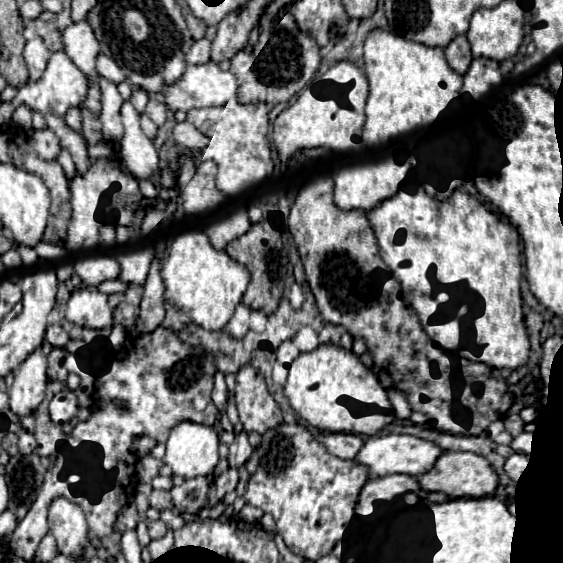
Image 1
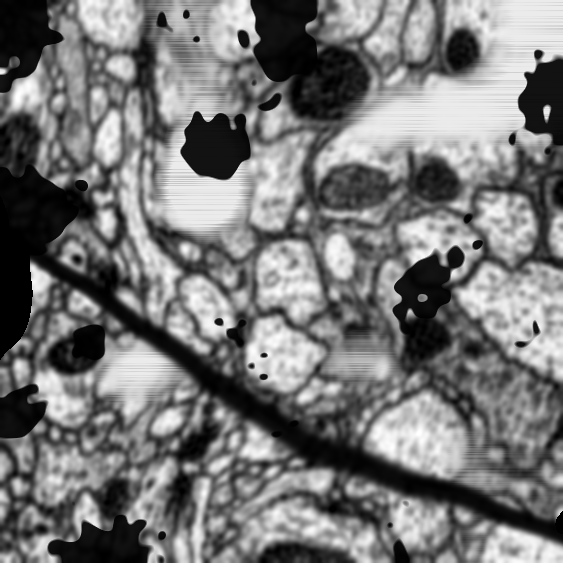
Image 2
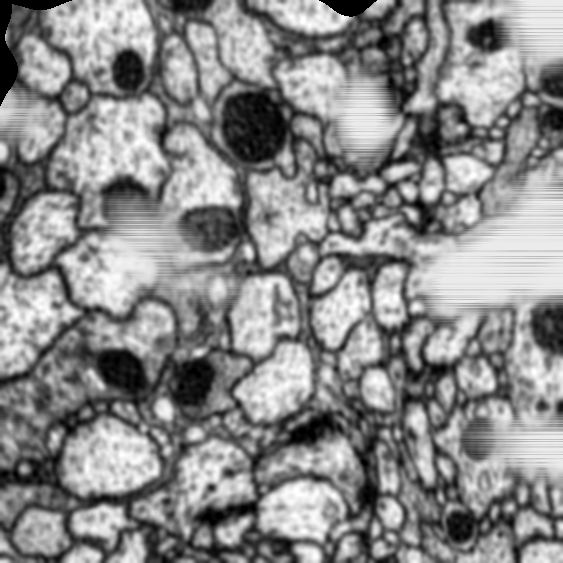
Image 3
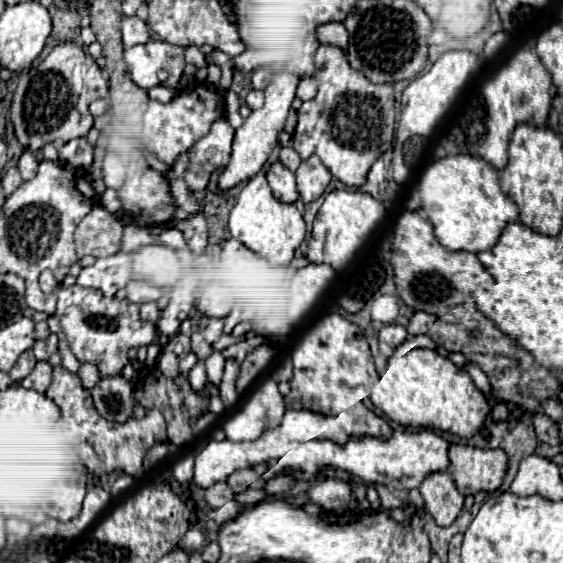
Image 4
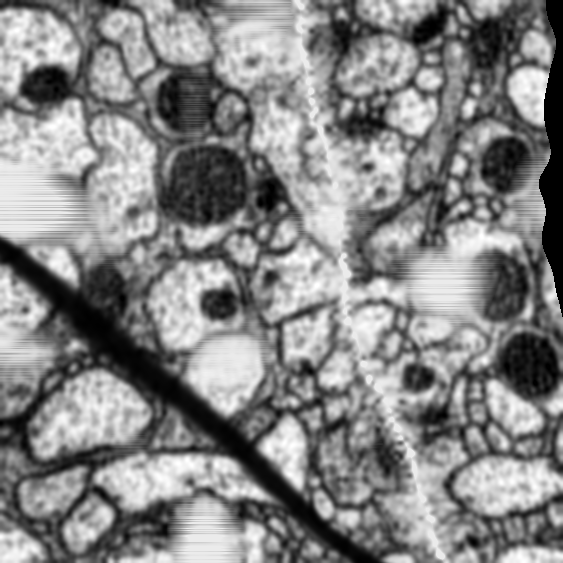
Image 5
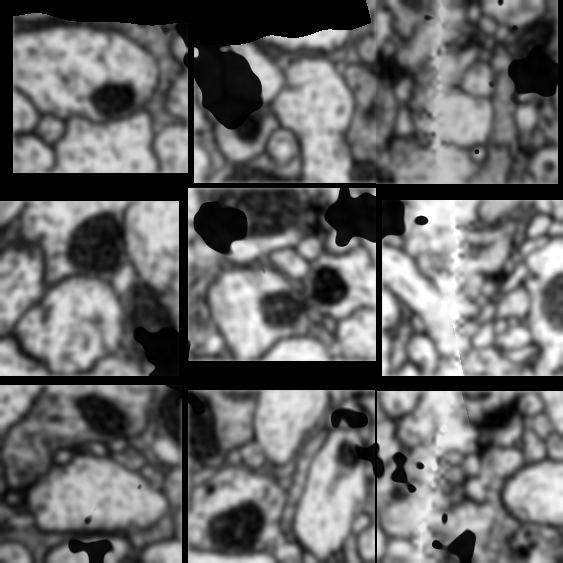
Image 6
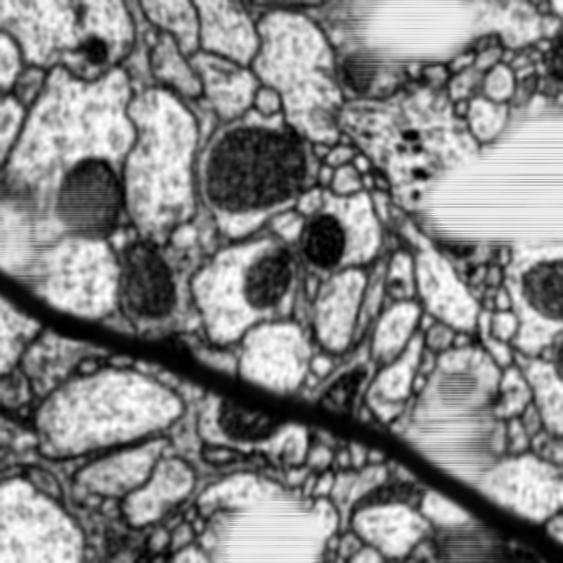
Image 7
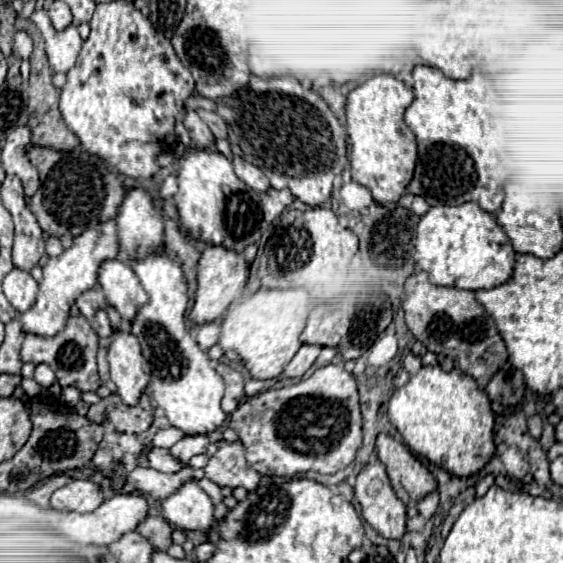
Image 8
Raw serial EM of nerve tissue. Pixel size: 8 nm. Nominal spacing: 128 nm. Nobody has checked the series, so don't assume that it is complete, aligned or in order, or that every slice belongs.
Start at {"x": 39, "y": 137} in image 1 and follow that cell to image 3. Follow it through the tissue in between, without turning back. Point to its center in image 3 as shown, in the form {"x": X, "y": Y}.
{"x": 434, "y": 254}

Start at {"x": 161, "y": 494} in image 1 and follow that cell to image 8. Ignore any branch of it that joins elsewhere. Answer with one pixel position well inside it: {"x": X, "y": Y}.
{"x": 156, "y": 529}

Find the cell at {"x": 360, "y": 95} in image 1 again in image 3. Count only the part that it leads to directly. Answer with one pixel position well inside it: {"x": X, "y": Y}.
{"x": 202, "y": 217}

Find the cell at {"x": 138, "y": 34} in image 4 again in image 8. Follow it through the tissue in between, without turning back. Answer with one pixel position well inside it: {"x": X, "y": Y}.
{"x": 60, "y": 18}

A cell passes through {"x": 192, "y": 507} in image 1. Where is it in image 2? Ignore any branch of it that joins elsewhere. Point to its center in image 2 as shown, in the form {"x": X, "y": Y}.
{"x": 246, "y": 487}

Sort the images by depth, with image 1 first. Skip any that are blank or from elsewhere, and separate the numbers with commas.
1, 2, 3, 4, 5, 6, 7, 8

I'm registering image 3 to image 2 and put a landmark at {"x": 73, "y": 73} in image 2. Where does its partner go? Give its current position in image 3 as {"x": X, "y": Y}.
{"x": 523, "y": 143}

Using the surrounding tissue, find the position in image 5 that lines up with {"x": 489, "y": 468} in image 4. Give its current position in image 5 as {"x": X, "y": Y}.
{"x": 24, "y": 495}

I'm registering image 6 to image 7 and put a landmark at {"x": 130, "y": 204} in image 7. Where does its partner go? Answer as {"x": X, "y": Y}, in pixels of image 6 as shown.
{"x": 129, "y": 249}

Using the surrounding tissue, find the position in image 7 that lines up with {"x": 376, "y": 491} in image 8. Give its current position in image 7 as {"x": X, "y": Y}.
{"x": 180, "y": 475}

